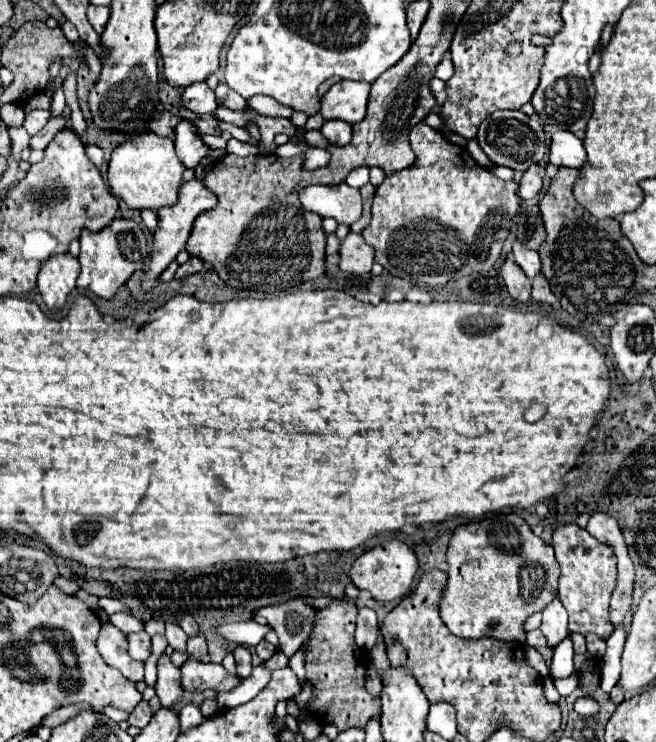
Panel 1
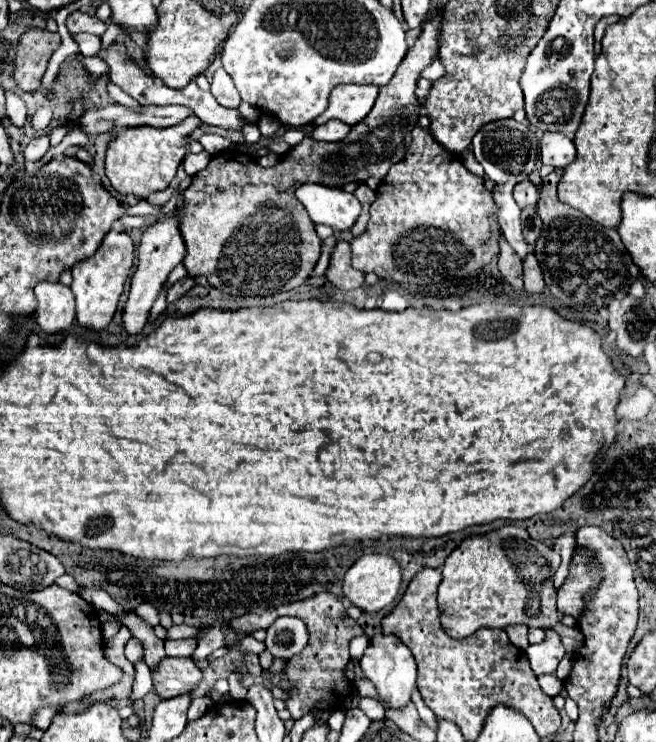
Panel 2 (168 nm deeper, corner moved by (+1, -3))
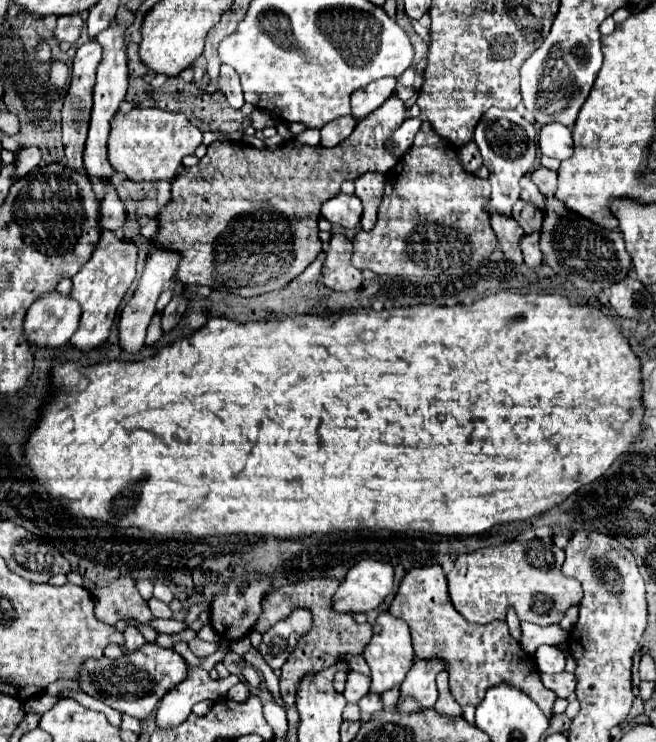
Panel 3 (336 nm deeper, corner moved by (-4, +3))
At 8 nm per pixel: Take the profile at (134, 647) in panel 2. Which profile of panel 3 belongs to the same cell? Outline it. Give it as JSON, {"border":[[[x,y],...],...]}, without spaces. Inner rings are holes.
{"border":[[[127,626],[123,630],[123,636],[125,636],[125,642],[127,642],[127,650],[137,650],[137,648],[141,648],[145,644],[145,638],[139,632],[137,626]]]}

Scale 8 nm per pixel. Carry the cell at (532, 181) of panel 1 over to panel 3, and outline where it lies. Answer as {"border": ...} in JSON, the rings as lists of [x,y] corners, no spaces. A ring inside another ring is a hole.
{"border":[[[525,176],[521,180],[521,200],[535,204],[541,212],[545,210],[545,196],[539,192],[539,188],[533,184],[533,180],[529,176]]]}

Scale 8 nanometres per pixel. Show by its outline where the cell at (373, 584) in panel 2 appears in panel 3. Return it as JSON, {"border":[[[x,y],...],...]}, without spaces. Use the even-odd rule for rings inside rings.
{"border":[[[365,558],[355,564],[333,596],[333,610],[357,614],[375,610],[393,590],[393,568],[387,562]]]}

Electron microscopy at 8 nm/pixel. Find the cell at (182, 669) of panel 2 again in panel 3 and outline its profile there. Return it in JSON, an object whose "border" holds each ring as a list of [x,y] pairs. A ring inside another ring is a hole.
{"border":[[[145,642],[139,650],[127,652],[117,660],[109,660],[105,656],[101,660],[87,660],[85,668],[81,668],[79,672],[77,684],[85,694],[105,702],[107,706],[125,712],[137,720],[147,720],[157,708],[157,702],[173,686],[185,680],[187,668],[189,668],[187,662],[171,648]]]}

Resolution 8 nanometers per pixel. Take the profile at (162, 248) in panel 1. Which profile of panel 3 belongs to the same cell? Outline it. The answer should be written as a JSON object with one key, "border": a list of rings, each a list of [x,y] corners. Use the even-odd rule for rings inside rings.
{"border":[[[155,248],[155,252],[147,258],[147,264],[145,264],[143,276],[139,280],[139,286],[135,290],[135,296],[131,298],[131,302],[127,302],[127,306],[123,308],[121,318],[119,318],[119,346],[121,346],[121,350],[135,354],[135,352],[139,352],[143,348],[147,326],[149,326],[149,322],[151,322],[151,318],[155,314],[155,302],[157,302],[165,282],[169,282],[173,278],[179,260],[181,260],[181,256],[177,252],[163,250],[163,248]]]}

